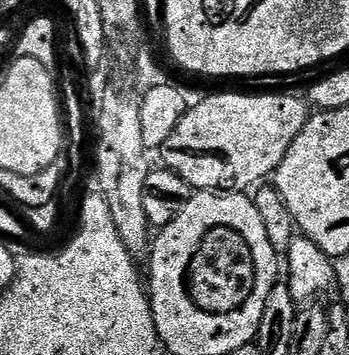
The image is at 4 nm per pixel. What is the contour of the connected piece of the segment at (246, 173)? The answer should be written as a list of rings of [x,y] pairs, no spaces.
[[[244,93],[205,96],[202,103],[184,114],[178,127],[174,127],[174,135],[166,139],[162,150],[163,168],[186,179],[194,191],[248,191],[251,185],[256,187],[267,182],[308,122],[310,105],[300,97],[292,93],[260,93],[257,97],[247,97]]]

